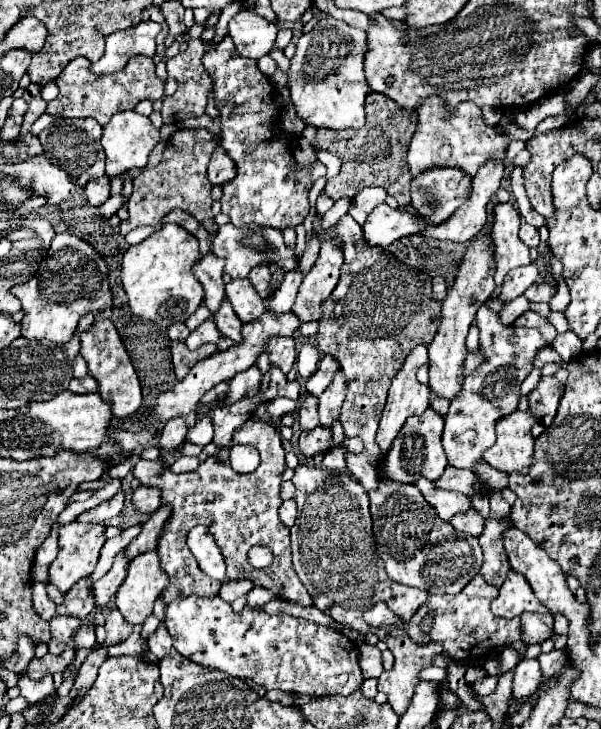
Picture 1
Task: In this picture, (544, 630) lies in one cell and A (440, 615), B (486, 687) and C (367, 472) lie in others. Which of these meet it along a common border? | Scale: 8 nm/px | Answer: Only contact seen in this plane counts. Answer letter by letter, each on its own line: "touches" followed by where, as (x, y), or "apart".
A: touches (521, 632)
B: apart
C: apart

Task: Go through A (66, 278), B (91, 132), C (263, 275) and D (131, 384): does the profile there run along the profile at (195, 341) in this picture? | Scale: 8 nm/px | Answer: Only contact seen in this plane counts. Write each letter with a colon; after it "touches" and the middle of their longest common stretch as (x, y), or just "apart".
A: apart
B: apart
C: apart
D: apart

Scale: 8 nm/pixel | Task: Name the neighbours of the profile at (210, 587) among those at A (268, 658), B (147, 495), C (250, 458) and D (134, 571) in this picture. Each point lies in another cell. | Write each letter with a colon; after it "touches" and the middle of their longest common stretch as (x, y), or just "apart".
A: touches (194, 594)
B: touches (155, 487)
C: touches (230, 463)
D: touches (165, 572)

